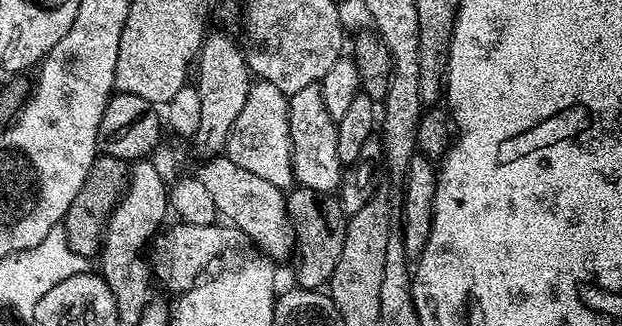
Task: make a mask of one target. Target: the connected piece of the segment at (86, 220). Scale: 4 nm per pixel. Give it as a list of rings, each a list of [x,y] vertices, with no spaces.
[[[100,153],[96,157],[89,168],[89,176],[85,176],[85,184],[81,184],[81,192],[73,196],[73,204],[69,204],[69,212],[65,212],[61,223],[69,248],[77,256],[91,260],[103,249],[103,231],[107,229],[107,222],[120,197],[127,192],[128,177],[128,163],[122,162],[117,156]]]

